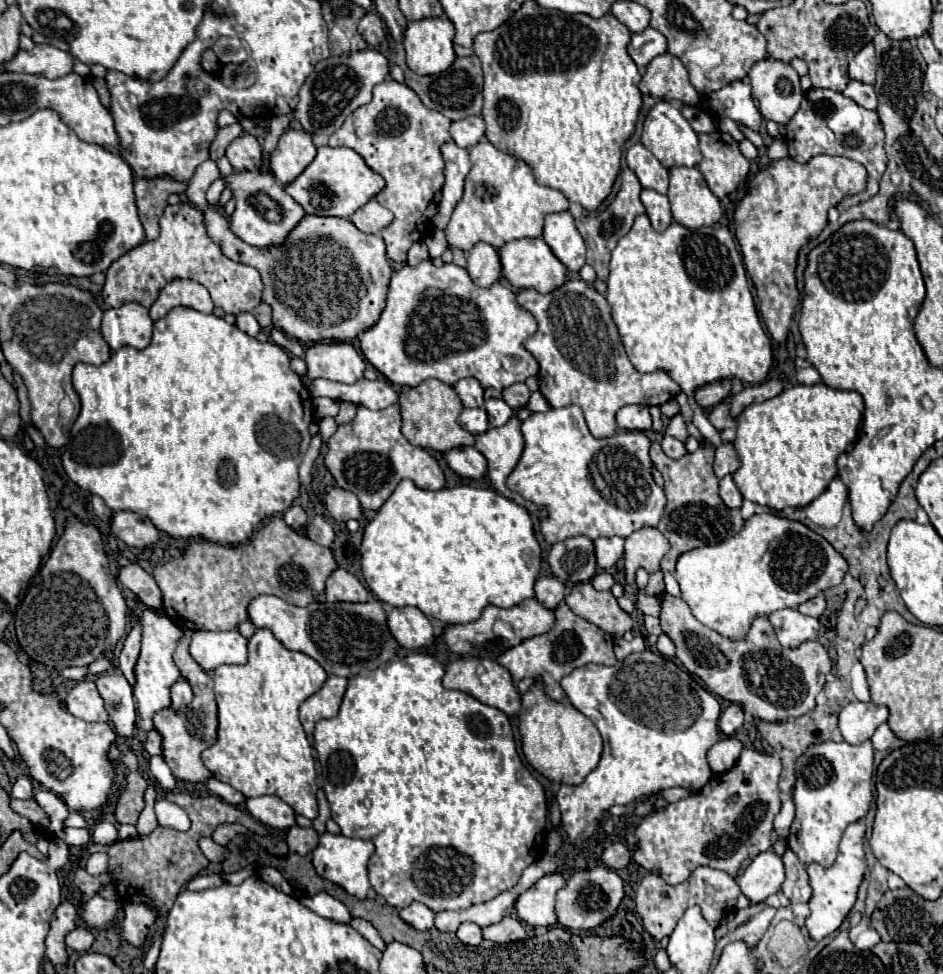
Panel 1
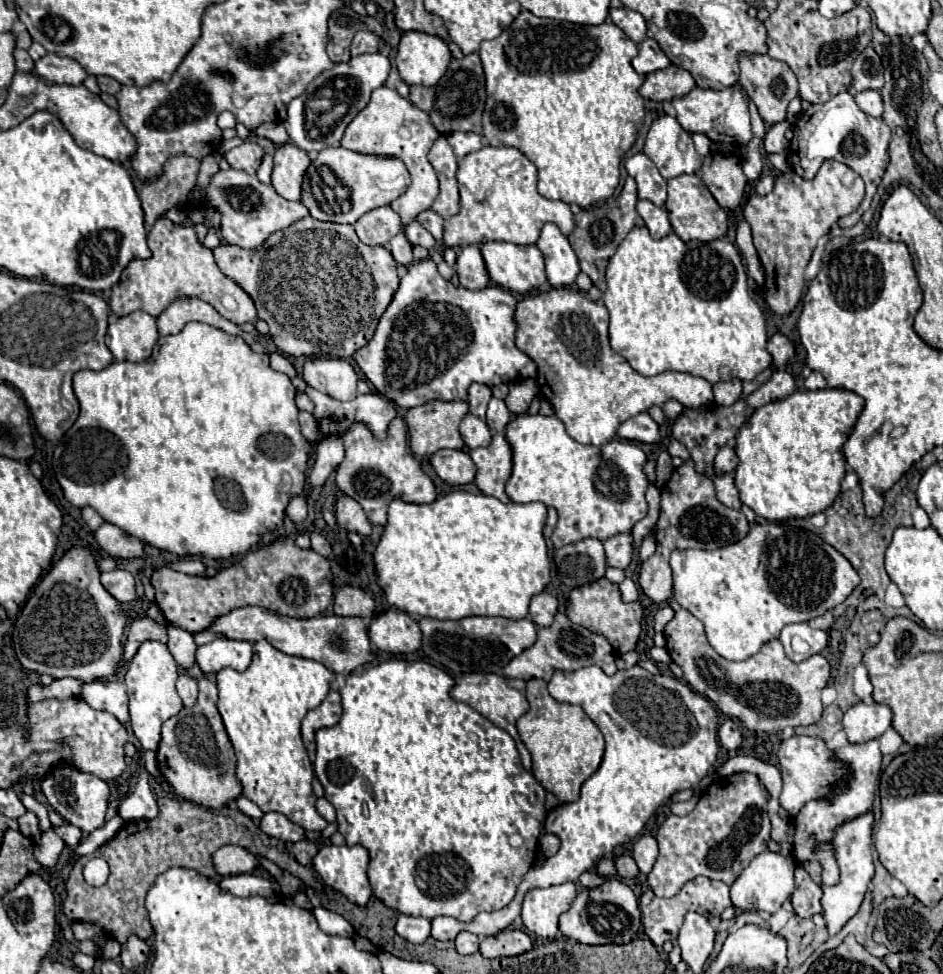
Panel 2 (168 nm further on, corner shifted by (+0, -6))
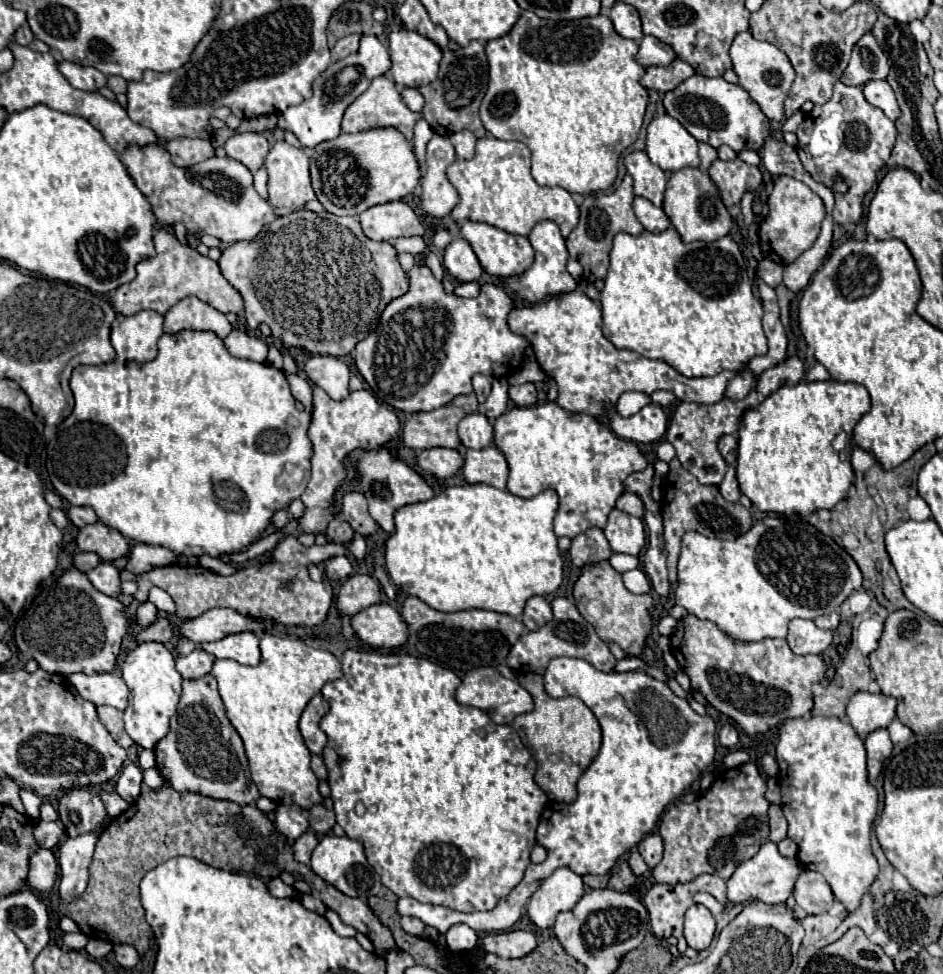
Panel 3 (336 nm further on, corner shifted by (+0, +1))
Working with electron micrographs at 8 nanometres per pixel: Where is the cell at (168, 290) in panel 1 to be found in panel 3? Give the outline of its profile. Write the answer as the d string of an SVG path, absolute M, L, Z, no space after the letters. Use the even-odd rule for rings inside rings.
M196 296L182 298L164 314L164 332L174 334L186 328L212 330L220 338L226 338L232 332L232 324L228 322L228 318Z

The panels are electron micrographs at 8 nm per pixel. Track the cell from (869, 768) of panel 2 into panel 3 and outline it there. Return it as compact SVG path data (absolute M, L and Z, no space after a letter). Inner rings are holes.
M880 728L880 730L866 734L864 746L866 746L866 752L868 752L868 780L874 782L878 778L880 770L882 770L884 760L892 752L892 742L890 742L888 732L884 728Z

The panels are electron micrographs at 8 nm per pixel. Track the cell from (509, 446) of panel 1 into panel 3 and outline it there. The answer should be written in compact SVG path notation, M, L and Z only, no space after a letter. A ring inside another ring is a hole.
M486 446L482 450L468 450L462 474L470 484L490 484L498 490L506 490L508 464L500 448Z

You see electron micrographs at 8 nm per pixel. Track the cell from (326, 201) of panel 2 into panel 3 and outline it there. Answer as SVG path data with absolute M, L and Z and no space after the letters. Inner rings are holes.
M376 128L358 134L340 134L334 140L320 142L314 148L314 154L310 158L310 178L312 178L312 188L316 192L316 198L326 208L326 212L336 216L354 216L354 214L362 214L370 206L402 200L404 196L408 196L420 182L420 168L412 146L398 130Z

